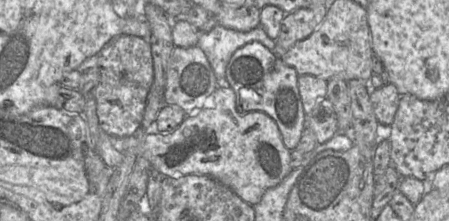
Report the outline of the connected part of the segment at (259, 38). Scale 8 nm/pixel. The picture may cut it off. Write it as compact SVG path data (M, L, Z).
M217 24L210 32L198 37L196 46L205 53L218 80L218 87L228 86L225 74L232 55L251 42L260 42L269 51L274 52L275 41L270 39L260 26L247 32L240 32Z

